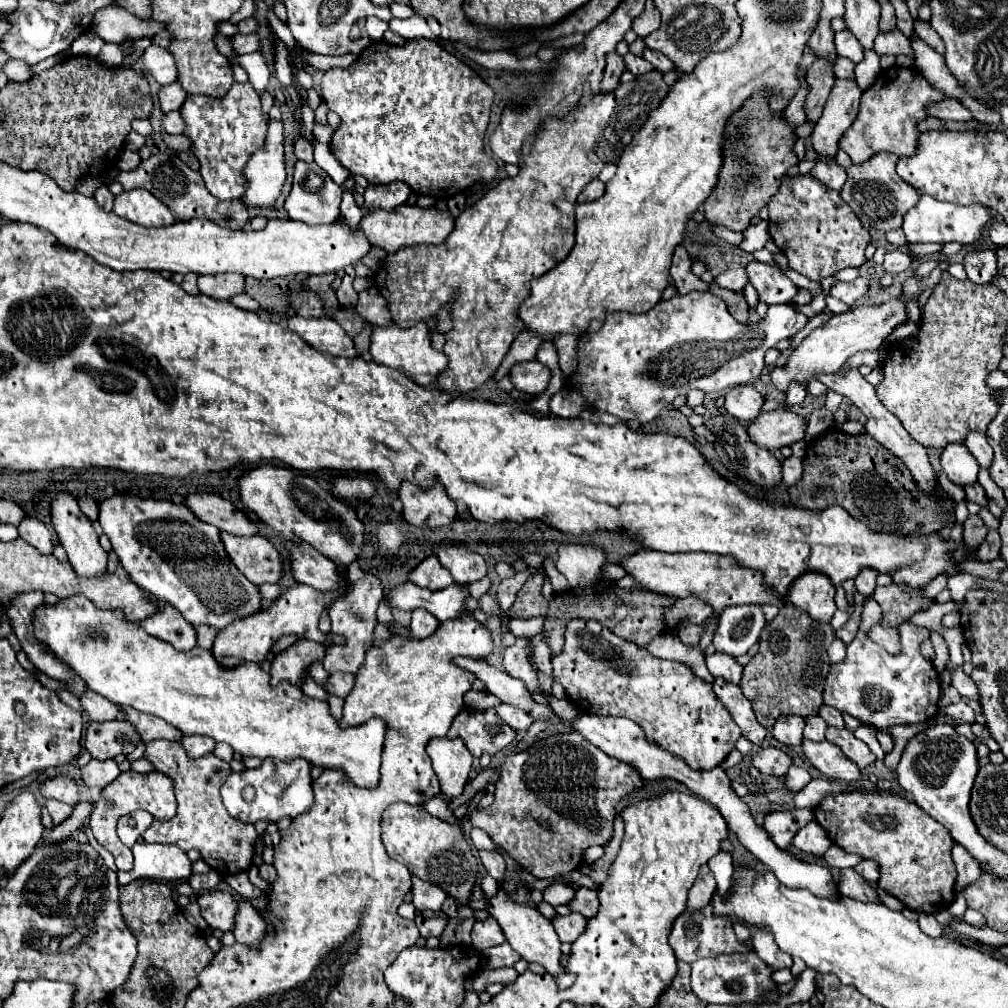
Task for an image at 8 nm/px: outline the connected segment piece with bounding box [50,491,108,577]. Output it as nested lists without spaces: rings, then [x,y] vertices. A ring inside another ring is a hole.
[[[58,491],[54,495],[54,499],[50,501],[50,517],[52,517],[54,531],[58,533],[58,539],[64,545],[64,549],[68,553],[68,561],[72,563],[76,573],[82,573],[84,577],[94,577],[94,575],[104,573],[108,555],[104,553],[104,549],[100,549],[98,535],[92,527],[92,521],[80,511],[76,497],[70,491]]]

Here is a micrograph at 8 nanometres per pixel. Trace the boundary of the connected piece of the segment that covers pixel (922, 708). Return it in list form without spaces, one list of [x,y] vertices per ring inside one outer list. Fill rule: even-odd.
[[[868,597],[860,629],[846,649],[846,659],[830,665],[824,683],[824,703],[840,709],[842,713],[850,713],[862,723],[870,723],[874,727],[924,723],[936,717],[938,699],[942,691],[938,671],[930,661],[920,657],[920,641],[928,639],[928,629],[916,627],[912,623],[900,623],[898,637],[902,649],[900,653],[890,655],[868,635],[872,625],[880,625],[882,619],[884,617],[880,605]]]

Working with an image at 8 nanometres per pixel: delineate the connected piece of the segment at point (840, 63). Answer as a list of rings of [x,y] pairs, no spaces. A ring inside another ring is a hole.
[[[838,57],[834,63],[834,75],[836,77],[854,77],[854,63],[846,57]]]

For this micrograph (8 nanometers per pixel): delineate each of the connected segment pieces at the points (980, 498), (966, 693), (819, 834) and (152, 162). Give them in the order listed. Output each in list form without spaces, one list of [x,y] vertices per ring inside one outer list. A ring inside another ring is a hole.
[[[976,483],[976,485],[970,485],[970,487],[964,487],[966,491],[966,501],[972,501],[972,503],[978,503],[980,507],[988,507],[988,499],[984,495],[984,489]]]
[[[956,669],[956,671],[952,673],[952,685],[958,689],[958,693],[960,693],[962,697],[980,703],[980,693],[978,693],[978,689],[974,687],[974,681],[972,681],[962,669]]]
[[[810,821],[796,833],[796,837],[792,839],[792,845],[804,853],[822,857],[828,851],[828,847],[832,845],[832,841],[816,821]]]
[[[156,153],[150,155],[146,161],[142,161],[134,171],[118,171],[114,181],[118,181],[126,191],[142,187],[148,189],[154,197],[158,197],[176,219],[188,219],[188,217],[208,217],[216,221],[218,225],[230,227],[230,229],[242,229],[248,225],[250,215],[246,205],[240,199],[232,201],[220,201],[210,195],[206,189],[202,177],[198,171],[192,171],[184,161],[178,159],[176,153]]]

